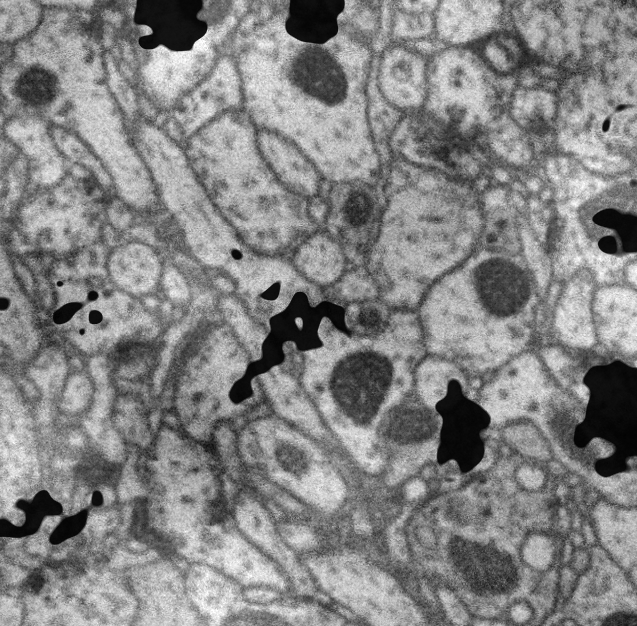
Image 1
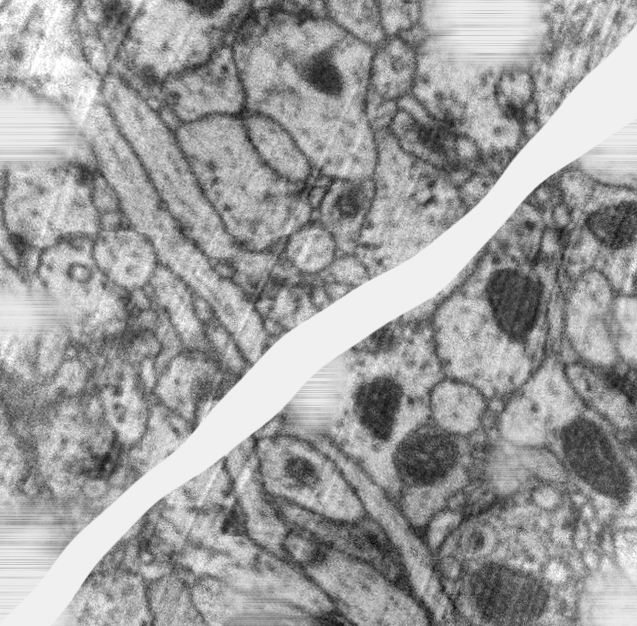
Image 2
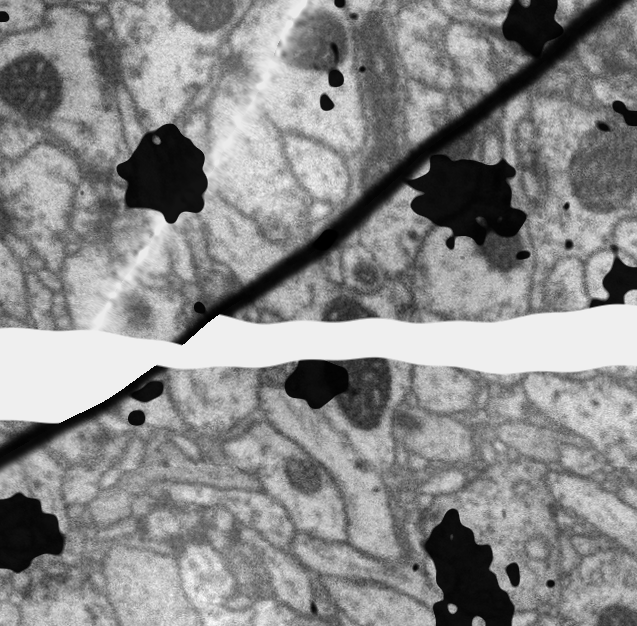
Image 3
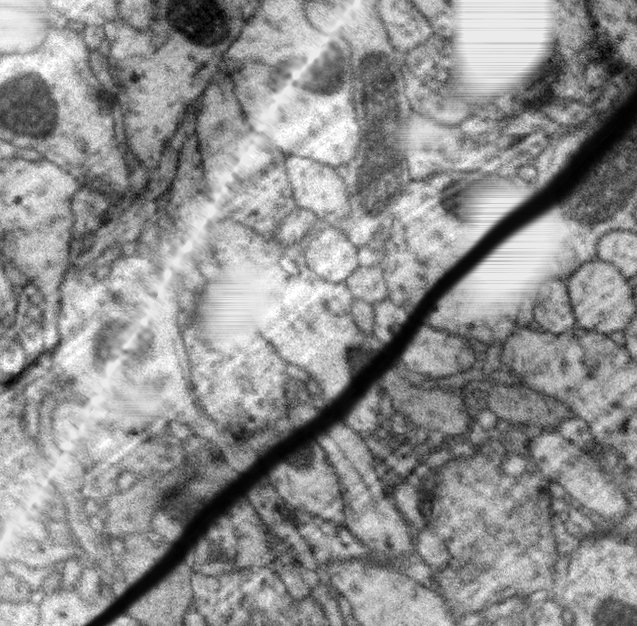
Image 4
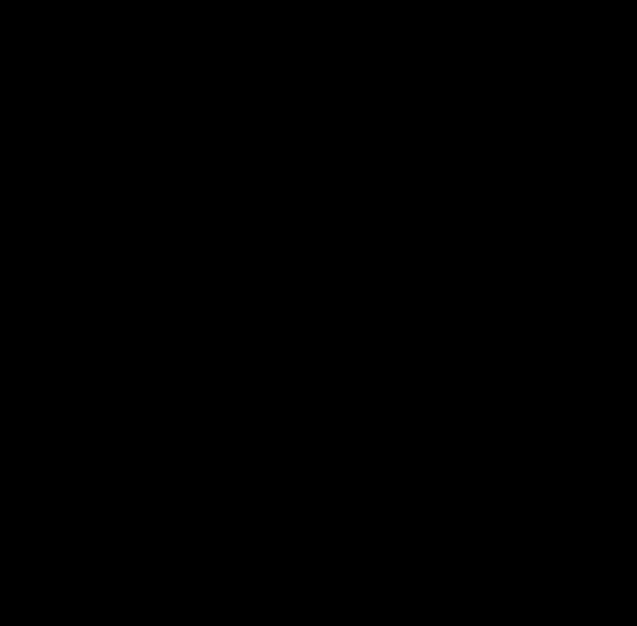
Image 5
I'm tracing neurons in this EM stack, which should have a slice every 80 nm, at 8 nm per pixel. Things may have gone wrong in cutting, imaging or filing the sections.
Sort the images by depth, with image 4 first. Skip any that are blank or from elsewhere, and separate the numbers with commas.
4, 3, 1, 2

